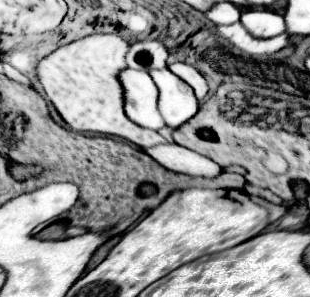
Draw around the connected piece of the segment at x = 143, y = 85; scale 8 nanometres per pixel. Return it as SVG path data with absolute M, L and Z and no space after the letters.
M126 69L120 79L124 81L124 91L128 93L126 113L128 117L146 129L162 129L166 127L160 111L158 111L158 87L146 71Z

